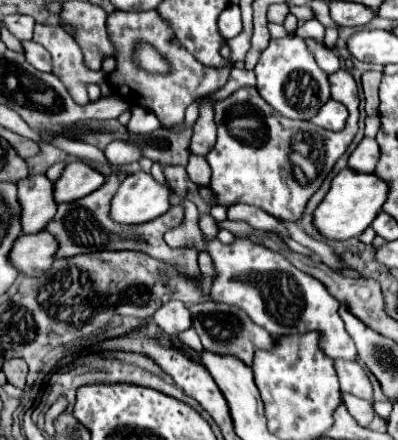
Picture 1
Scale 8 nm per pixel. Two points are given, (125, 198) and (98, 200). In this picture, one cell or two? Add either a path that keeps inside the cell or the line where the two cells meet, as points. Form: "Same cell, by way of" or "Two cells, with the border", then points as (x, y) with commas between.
Two cells, with the border (121, 178), (120, 187), (109, 203), (109, 217), (121, 225), (145, 225), (158, 218)

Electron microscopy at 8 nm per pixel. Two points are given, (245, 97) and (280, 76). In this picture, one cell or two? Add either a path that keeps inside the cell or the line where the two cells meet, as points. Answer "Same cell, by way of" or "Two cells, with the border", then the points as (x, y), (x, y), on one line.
Two cells, with the border (256, 88), (260, 96), (282, 116), (292, 120), (311, 121)

